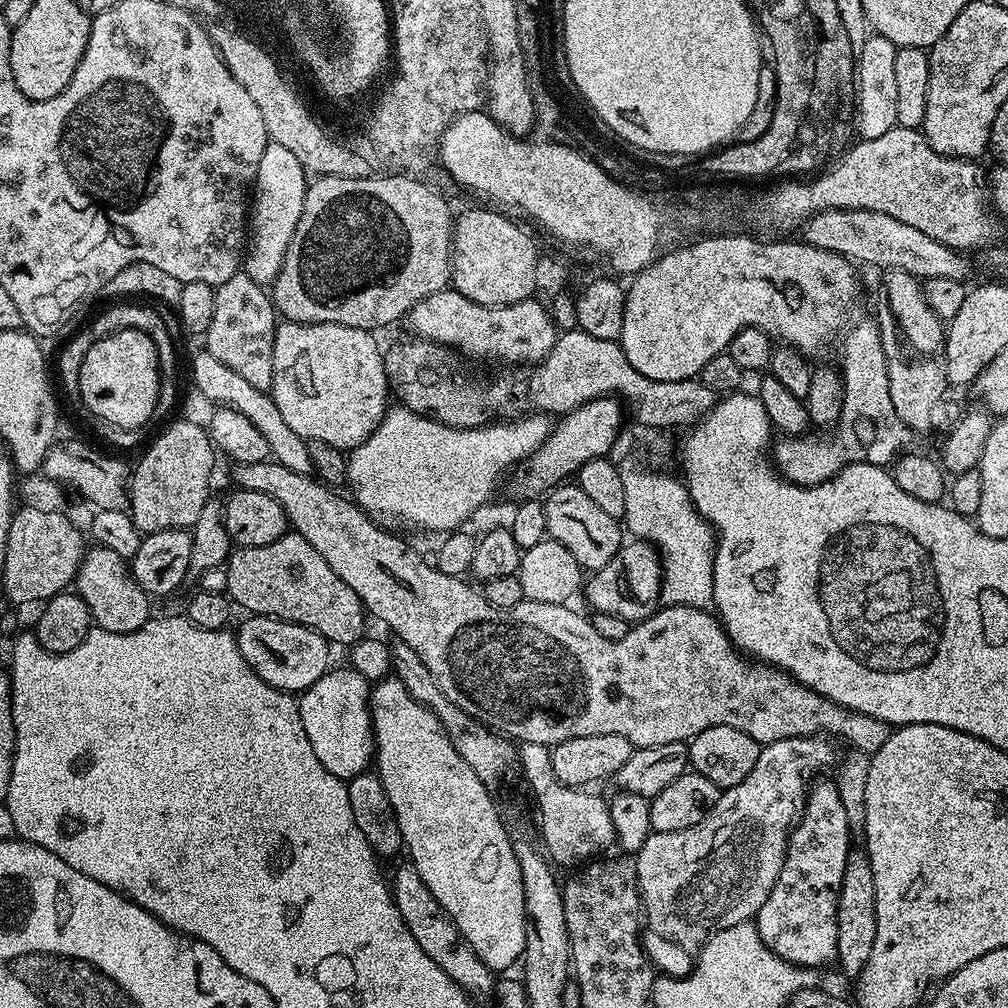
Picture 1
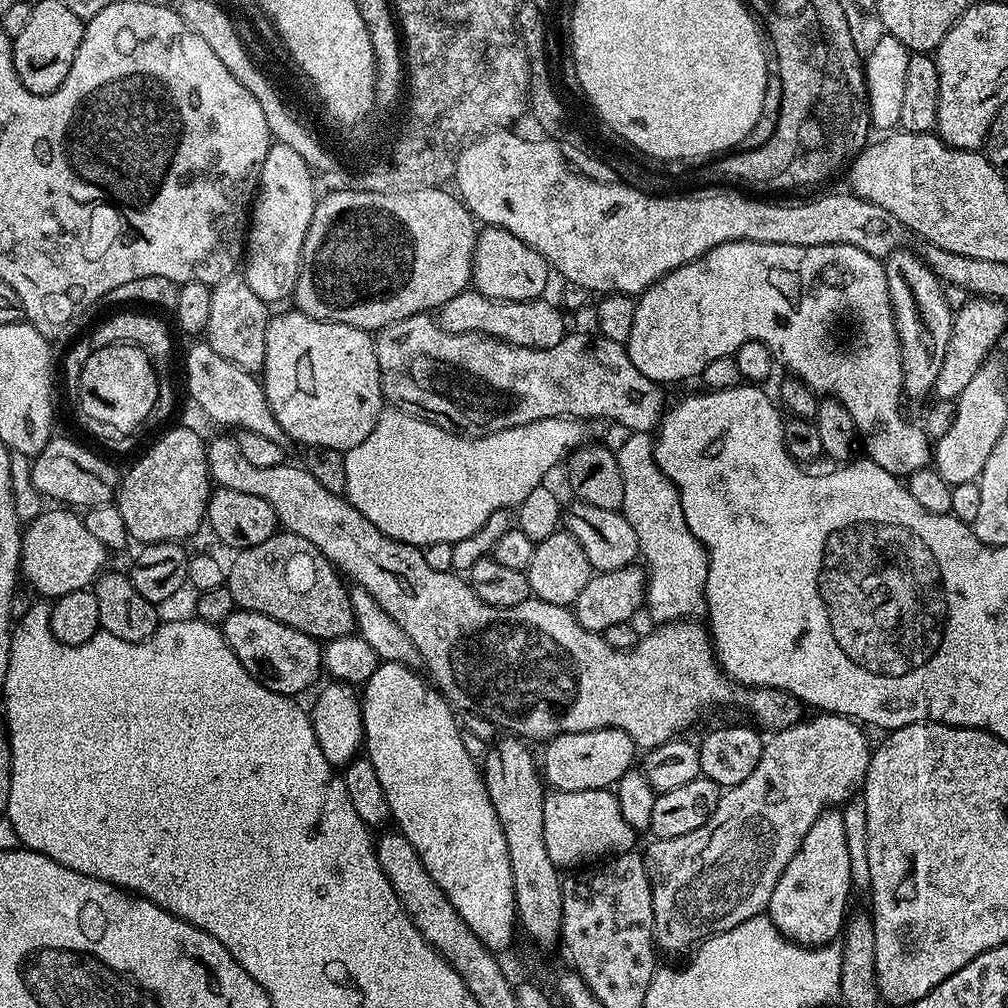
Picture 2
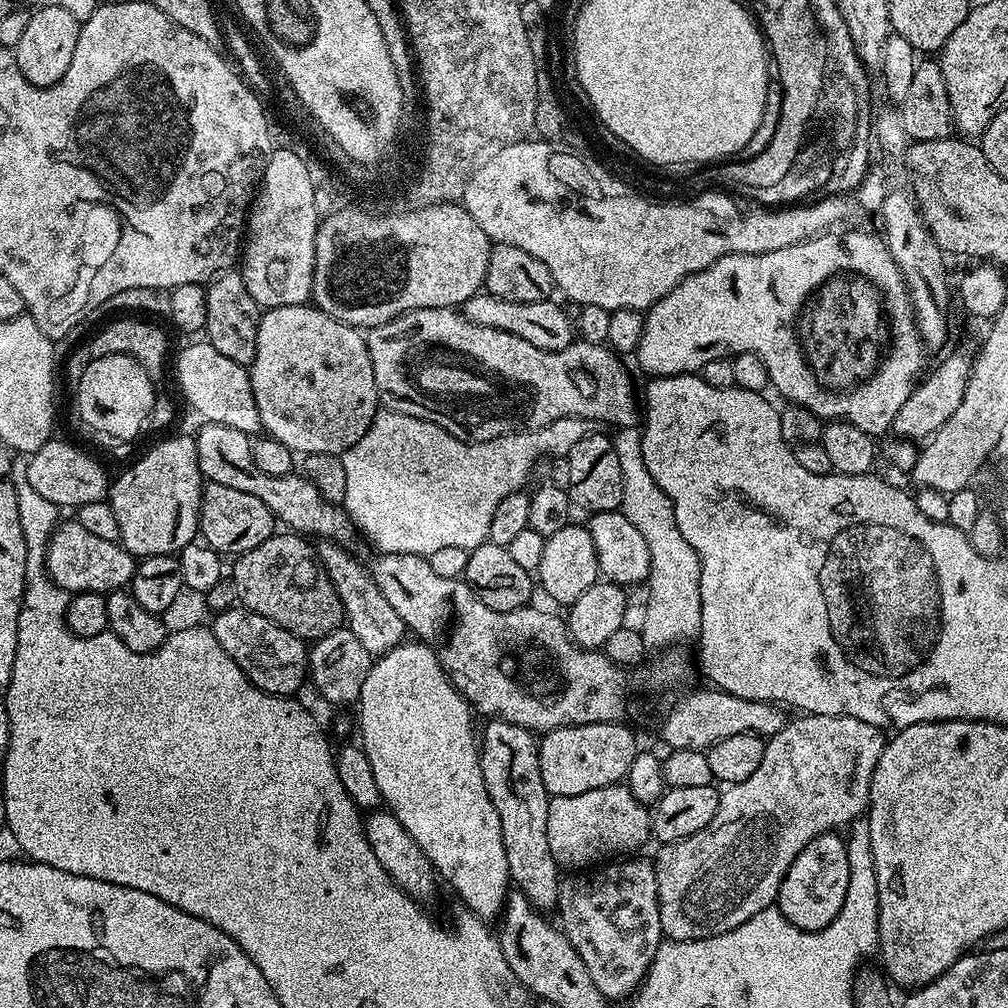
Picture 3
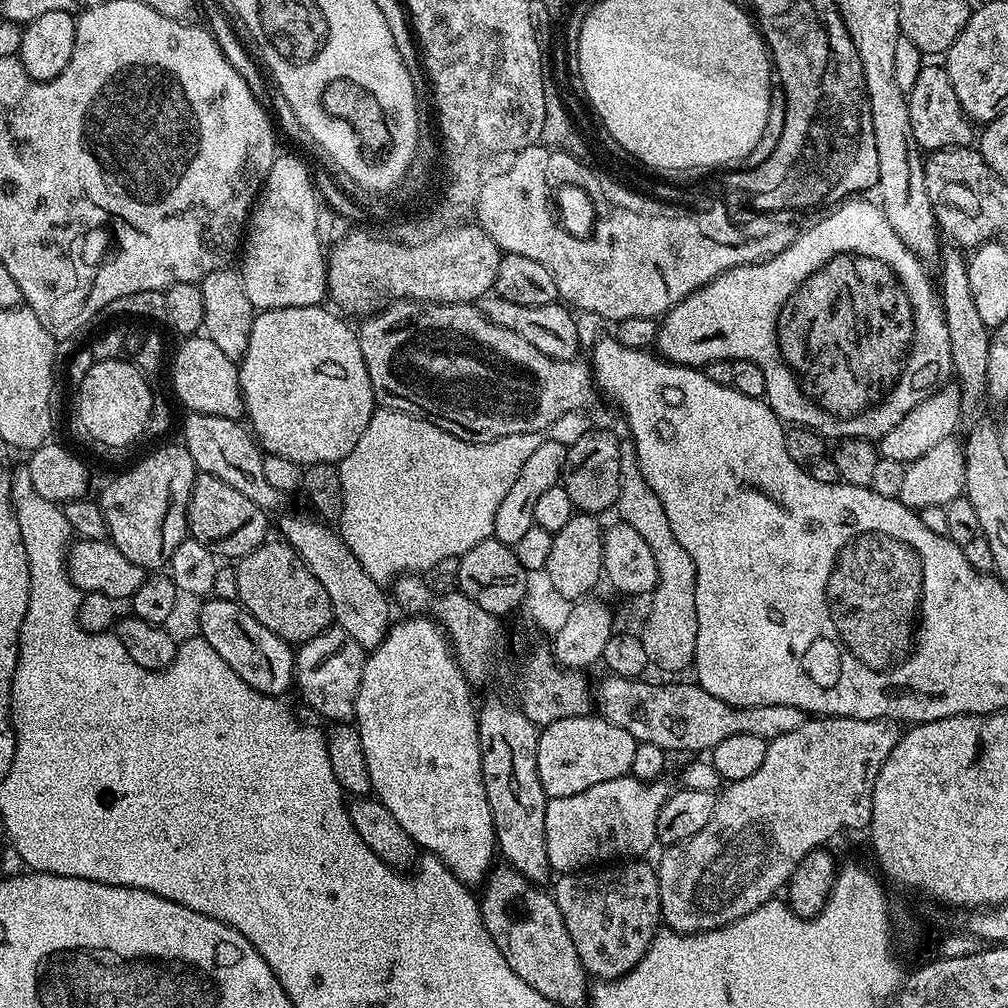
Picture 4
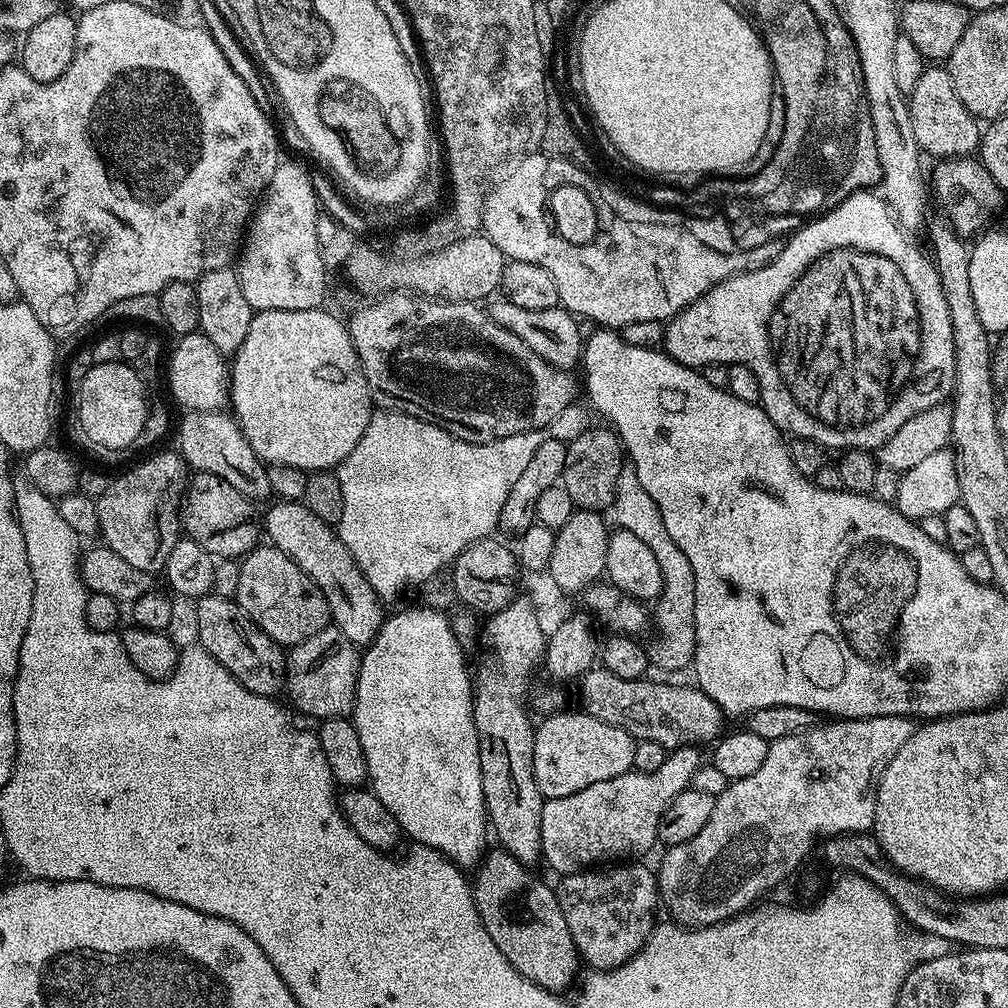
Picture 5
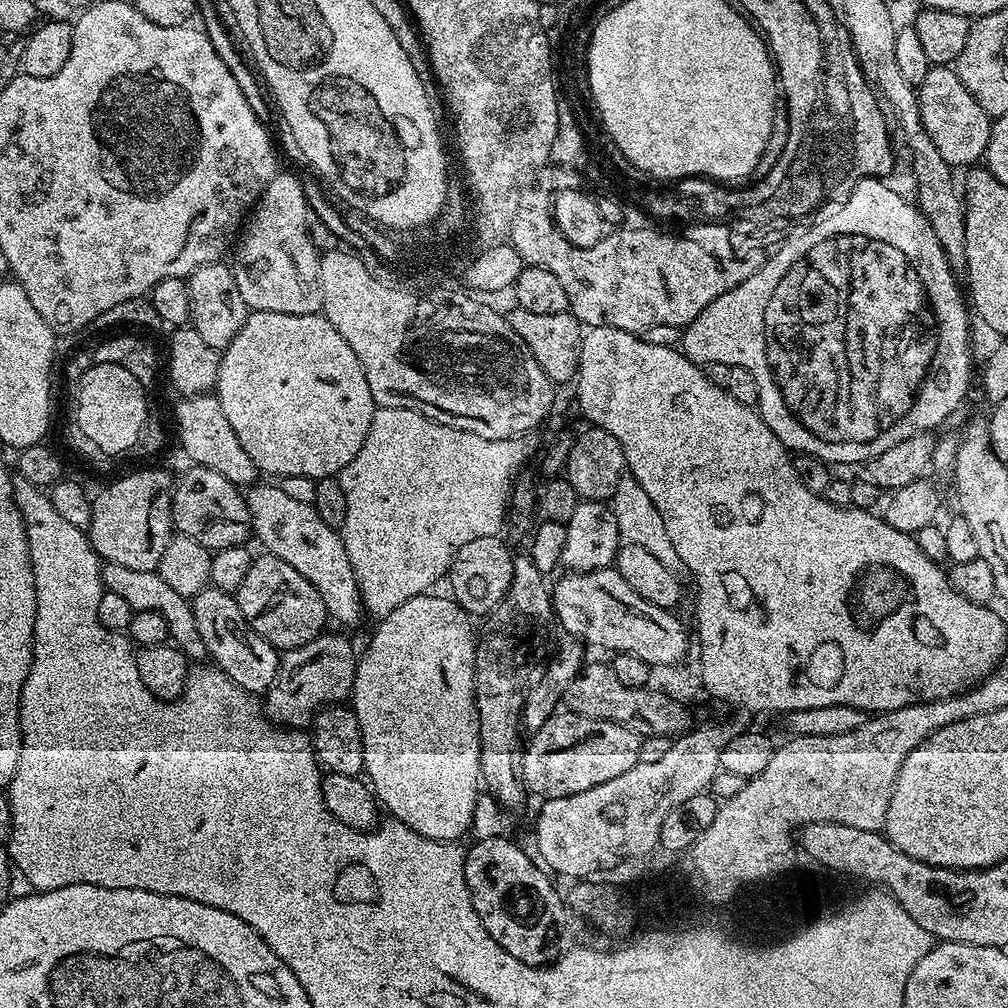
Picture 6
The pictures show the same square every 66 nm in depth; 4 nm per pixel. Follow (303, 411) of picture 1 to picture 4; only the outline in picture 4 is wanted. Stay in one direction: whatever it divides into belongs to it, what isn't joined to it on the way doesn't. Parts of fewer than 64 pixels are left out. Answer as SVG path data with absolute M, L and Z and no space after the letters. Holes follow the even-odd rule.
M306 306L257 311L250 330L250 346L246 346L246 354L238 361L240 394L244 398L246 420L256 443L267 455L290 458L301 466L339 465L346 454L354 450L378 407L370 386L370 374L362 358L357 329L351 328L347 324L349 321L335 311L327 312L326 309L324 306Z

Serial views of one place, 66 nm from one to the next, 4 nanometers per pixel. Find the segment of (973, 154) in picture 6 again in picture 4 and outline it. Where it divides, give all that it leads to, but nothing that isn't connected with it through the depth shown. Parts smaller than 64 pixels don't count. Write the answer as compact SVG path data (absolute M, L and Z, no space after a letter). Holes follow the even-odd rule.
M928 62L918 70L918 79L912 89L906 93L906 106L910 110L910 130L914 130L914 142L925 153L941 152L943 148L966 148L973 143L973 121L965 116L950 86L947 67Z

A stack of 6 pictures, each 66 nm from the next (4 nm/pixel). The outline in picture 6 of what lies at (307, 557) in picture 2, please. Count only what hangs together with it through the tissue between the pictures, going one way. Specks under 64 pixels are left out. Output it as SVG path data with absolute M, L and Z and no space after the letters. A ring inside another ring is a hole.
M257 555L252 561L249 572L246 573L242 586L234 595L236 605L242 610L242 618L246 618L248 625L278 650L297 648L310 642L325 631L324 623L329 623L330 620L326 606L322 602L322 594L318 594L318 590L314 590L314 586L306 582L306 578L302 578L302 574L294 570L294 566L290 566L290 562L282 562L282 558L277 556Z

